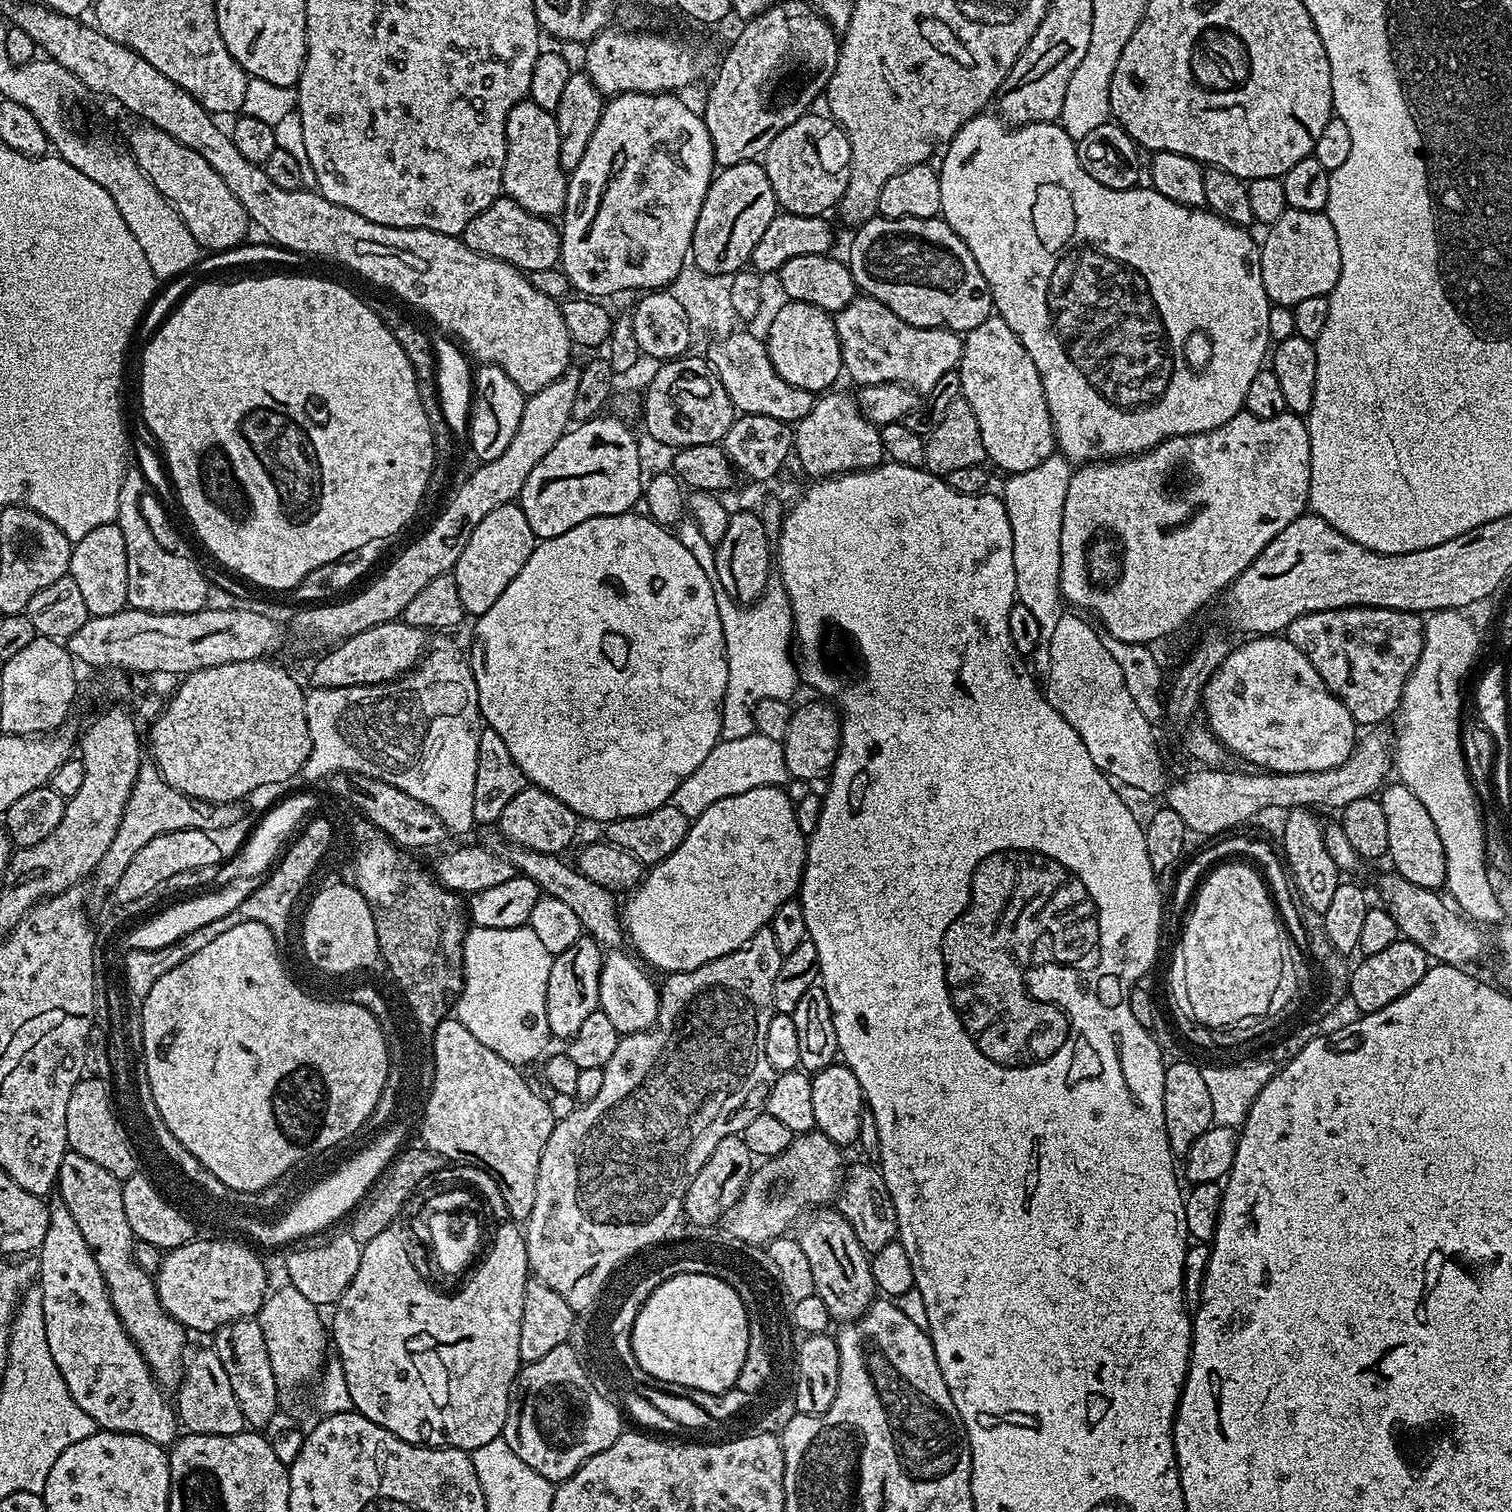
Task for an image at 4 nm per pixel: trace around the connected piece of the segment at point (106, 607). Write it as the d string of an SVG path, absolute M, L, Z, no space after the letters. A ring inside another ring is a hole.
M116 523L94 526L86 538L72 545L72 557L68 575L74 578L78 590L86 602L89 617L118 614L128 607L126 590L126 542L122 530Z

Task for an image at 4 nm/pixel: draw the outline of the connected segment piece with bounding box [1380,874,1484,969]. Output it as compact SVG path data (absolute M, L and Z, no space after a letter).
M1395 874L1380 880L1380 896L1385 900L1381 901L1386 905L1390 918L1394 918L1401 937L1422 946L1433 961L1467 969L1472 966L1468 964L1474 963L1484 952L1484 936L1480 933L1483 931L1440 895L1439 891L1414 886L1414 882Z

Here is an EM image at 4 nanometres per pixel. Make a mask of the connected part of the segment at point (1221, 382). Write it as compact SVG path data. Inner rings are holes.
M981 114L970 118L970 122L966 122L966 126L962 126L962 130L958 130L955 138L947 144L946 151L943 153L943 156L945 155L944 161L938 164L940 185L942 186L940 210L942 219L958 234L958 238L962 238L962 242L966 242L970 254L974 254L974 262L978 262L978 270L982 270L982 278L986 278L986 282L992 291L995 315L1002 317L1006 326L1010 326L1010 330L1014 330L1014 334L1018 334L1022 346L1026 346L1026 354L1030 354L1034 366L1038 366L1038 378L1042 378L1042 390L1046 394L1046 406L1050 410L1052 428L1056 432L1056 448L1059 455L1066 457L1076 466L1083 466L1089 462L1099 462L1105 458L1139 456L1142 452L1149 452L1155 444L1161 444L1163 440L1169 440L1175 436L1185 436L1186 434L1209 432L1226 422L1230 422L1230 418L1234 418L1244 408L1244 399L1246 398L1246 390L1250 387L1250 381L1253 380L1254 374L1258 374L1261 368L1265 367L1266 357L1270 352L1268 335L1270 334L1269 319L1272 304L1262 286L1260 244L1257 237L1255 240L1248 233L1247 227L1223 220L1221 216L1216 216L1215 213L1208 211L1207 207L1188 208L1184 204L1179 204L1162 194L1158 194L1150 186L1110 190L1110 186L1102 186L1102 182L1094 182L1094 178L1090 178L1090 174L1086 174L1086 170L1082 170L1082 162L1076 153L1077 141L1072 140L1070 134L1066 134L1066 130L1060 127L1059 123L1006 126L999 115L988 115Z

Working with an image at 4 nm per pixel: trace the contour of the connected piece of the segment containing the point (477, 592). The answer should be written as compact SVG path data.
M516 502L490 510L490 514L474 526L474 534L470 534L470 542L466 542L466 550L462 550L462 558L458 558L454 569L458 595L462 597L462 606L469 617L486 614L486 610L498 602L502 590L506 590L506 586L514 582L518 570L526 566L537 543L538 537L530 530L530 522L526 522L526 514Z

